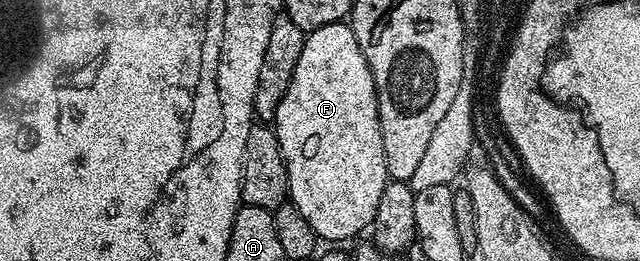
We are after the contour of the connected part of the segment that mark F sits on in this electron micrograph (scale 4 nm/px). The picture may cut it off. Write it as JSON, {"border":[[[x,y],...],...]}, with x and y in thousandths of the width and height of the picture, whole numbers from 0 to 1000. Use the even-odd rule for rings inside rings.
{"border":[[[539,80],[511,88],[497,111],[481,115],[473,165],[473,211],[461,241],[461,287],[433,414],[430,490],[439,590],[448,640],[452,770],[486,854],[491,893],[503,927],[533,931],[583,858],[583,828],[592,793],[592,747],[598,747],[608,693],[608,659],[598,609],[598,517],[592,487],[589,337],[567,195],[561,195],[561,149],[555,149],[550,92]]]}

